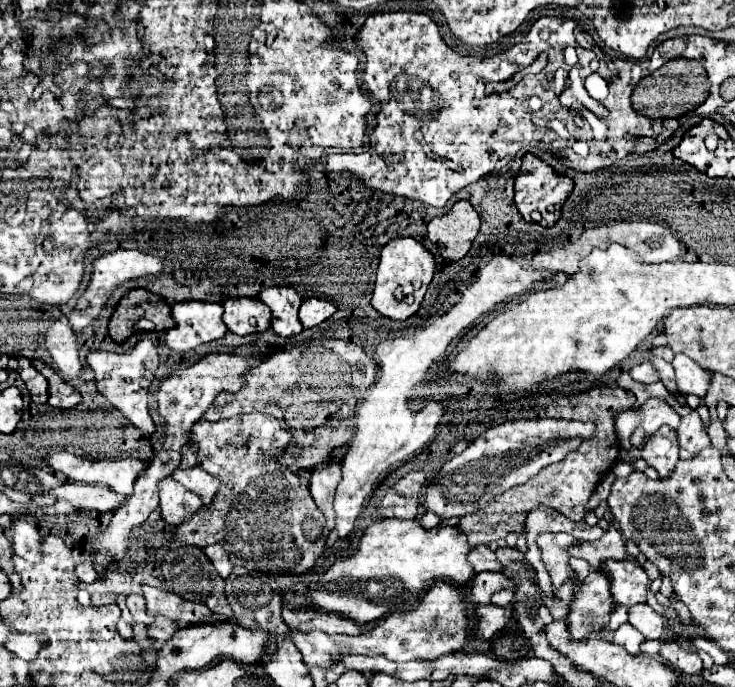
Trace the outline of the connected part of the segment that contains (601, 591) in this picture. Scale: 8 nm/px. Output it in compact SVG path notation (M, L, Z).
M590 571L588 577L578 585L578 591L568 605L570 611L566 617L566 627L570 639L580 641L588 637L600 637L610 641L612 635L602 627L608 623L612 603L608 577L604 577L600 571Z

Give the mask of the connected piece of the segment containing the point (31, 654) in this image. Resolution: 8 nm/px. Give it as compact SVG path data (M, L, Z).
M16 635L8 637L8 649L14 651L24 661L34 661L38 651L44 647L48 639L44 635Z

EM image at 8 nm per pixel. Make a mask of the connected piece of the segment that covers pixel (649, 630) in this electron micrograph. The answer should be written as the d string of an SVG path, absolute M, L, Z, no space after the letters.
M640 603L630 607L630 623L646 637L646 639L658 639L664 623L662 615L658 615L648 603Z

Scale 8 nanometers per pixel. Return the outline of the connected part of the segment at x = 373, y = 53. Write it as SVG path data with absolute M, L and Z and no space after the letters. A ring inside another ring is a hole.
M376 13L376 15L370 15L368 19L366 19L366 23L364 23L364 27L362 27L362 31L359 31L358 34L354 37L354 42L356 45L361 48L364 53L366 53L366 69L364 69L364 81L366 81L366 85L368 85L368 93L370 93L370 97L372 99L376 99L378 103L384 103L384 108L381 108L380 112L376 115L376 126L374 131L372 131L370 138L370 153L372 155L330 155L328 157L328 171L350 171L350 173L354 173L358 179L364 179L364 183L368 185L368 187L372 187L372 189L380 189L380 191L386 191L386 193L394 193L394 195L402 195L402 197L408 197L408 199L416 199L416 201L422 201L422 203L426 203L426 205L432 205L432 207L446 207L446 203L448 203L448 199L456 193L456 191L460 191L460 189L464 189L466 185L470 185L470 183L476 183L478 179L482 179L484 175L488 175L488 173L492 173L494 169L496 169L496 163L500 161L500 159L504 159L504 157L509 156L509 158L515 158L517 152L520 150L521 145L525 144L524 141L532 140L534 133L537 128L532 122L532 111L528 105L528 98L532 94L539 93L531 93L530 86L537 85L538 79L541 85L546 85L548 82L553 86L554 73L559 67L565 67L565 62L563 63L560 55L560 59L552 59L551 53L549 53L549 58L551 62L547 64L545 69L543 69L539 74L528 74L525 78L523 78L517 85L515 85L512 89L507 92L503 92L499 95L489 95L485 94L486 89L486 57L478 57L478 55L460 55L460 53L456 53L454 49L450 49L446 43L444 43L444 39L442 39L442 35L440 35L440 31L438 31L438 25L432 21L432 17L428 17L428 15L424 15L424 13ZM398 75L408 75L408 77L414 77L418 83L422 81L422 83L428 83L430 87L434 87L434 89L438 89L438 91L442 91L442 93L436 93L436 97L432 99L434 101L434 107L436 107L436 117L434 117L434 113L432 113L432 117L430 117L430 113L414 113L414 109L410 111L408 109L408 113L404 110L401 110L397 105L395 100L392 100L392 87L394 87L394 83L396 83L396 77Z

